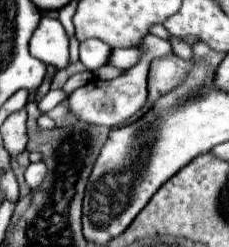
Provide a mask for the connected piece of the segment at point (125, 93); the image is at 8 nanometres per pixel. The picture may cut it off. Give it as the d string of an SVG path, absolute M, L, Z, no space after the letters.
M147 35L141 41L143 47L143 57L137 65L127 69L121 77L111 79L111 81L91 81L79 89L75 89L69 95L69 107L71 111L79 117L85 119L87 123L97 123L97 125L107 125L107 127L119 127L123 121L133 117L145 103L147 103L147 75L149 75L149 65L153 59L161 59L167 55L173 55L173 47L169 41L163 41L155 35Z

